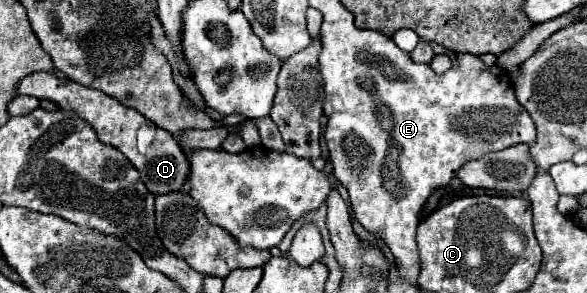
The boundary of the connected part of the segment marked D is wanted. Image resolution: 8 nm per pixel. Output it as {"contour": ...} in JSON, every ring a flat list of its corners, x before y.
{"contour":[[34,72,24,76,16,84,18,94,34,96,38,100,48,98,54,100,62,110,72,110,76,112,82,120,86,120,98,134,98,138,106,144,116,146,140,172,142,182,146,188,154,194,168,194,168,192,178,192,184,188,184,182,188,178,188,160,182,150,182,146,174,140,174,136,158,126,154,126,150,120,146,120,142,114,138,114,132,108,122,106,108,94,100,90,86,88,76,82,62,82,50,72]]}

